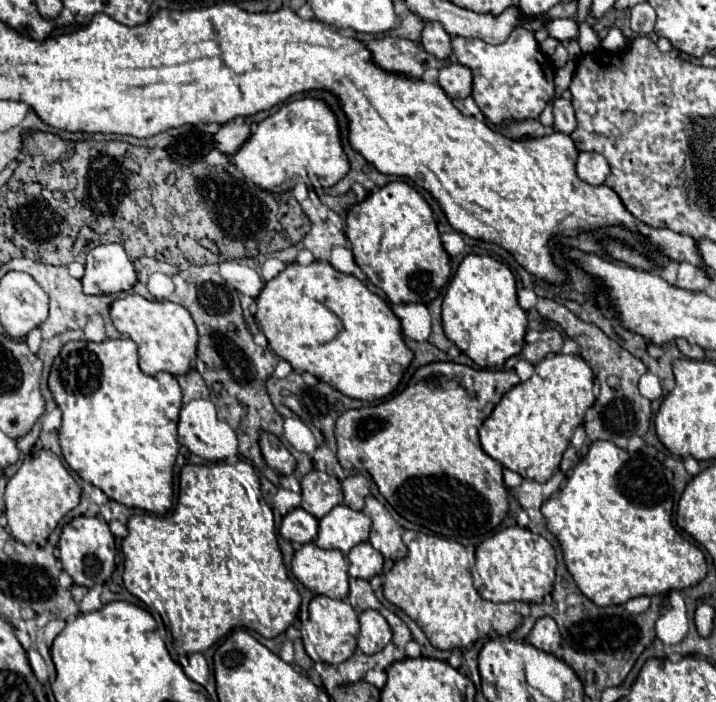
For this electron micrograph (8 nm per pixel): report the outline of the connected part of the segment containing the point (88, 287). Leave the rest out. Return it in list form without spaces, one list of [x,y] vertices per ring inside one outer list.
[[[105,244],[95,246],[87,254],[81,282],[85,294],[117,294],[131,290],[137,282],[137,274],[121,244]]]

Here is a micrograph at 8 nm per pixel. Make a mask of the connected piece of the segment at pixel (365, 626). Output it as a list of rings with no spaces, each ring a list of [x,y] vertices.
[[[367,610],[359,616],[359,622],[361,622],[361,632],[357,636],[357,646],[361,648],[361,652],[365,654],[381,652],[391,640],[391,628],[387,620],[379,612]]]

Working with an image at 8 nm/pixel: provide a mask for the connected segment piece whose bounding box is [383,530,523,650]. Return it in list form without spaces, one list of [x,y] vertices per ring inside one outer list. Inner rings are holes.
[[[406,530],[403,542],[407,546],[405,560],[395,562],[393,570],[385,576],[385,598],[401,608],[425,632],[431,646],[439,650],[465,648],[475,640],[497,632],[499,636],[511,634],[523,620],[521,602],[495,604],[483,600],[473,586],[472,569],[476,548],[459,542],[441,540],[440,536],[421,531]]]

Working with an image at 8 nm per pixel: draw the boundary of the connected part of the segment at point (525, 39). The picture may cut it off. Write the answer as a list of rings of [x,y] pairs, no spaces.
[[[515,28],[507,42],[499,46],[465,36],[457,36],[451,46],[455,60],[473,72],[471,96],[487,116],[487,120],[493,124],[501,124],[505,118],[539,118],[539,114],[555,94],[555,66],[541,54],[535,36],[525,28]]]

